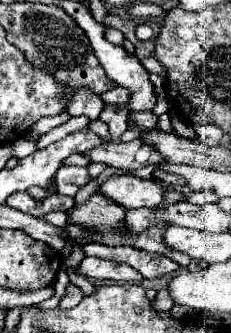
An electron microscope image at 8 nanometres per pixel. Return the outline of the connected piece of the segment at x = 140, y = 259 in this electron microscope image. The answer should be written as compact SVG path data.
M89 243L89 245L83 245L81 249L83 249L85 255L127 263L127 265L135 267L137 271L141 271L141 275L147 277L147 279L161 277L165 273L179 269L179 265L173 259L169 259L167 255L155 255L155 253L139 251L139 249L127 247L127 245L107 247L107 245L101 245L101 243Z

